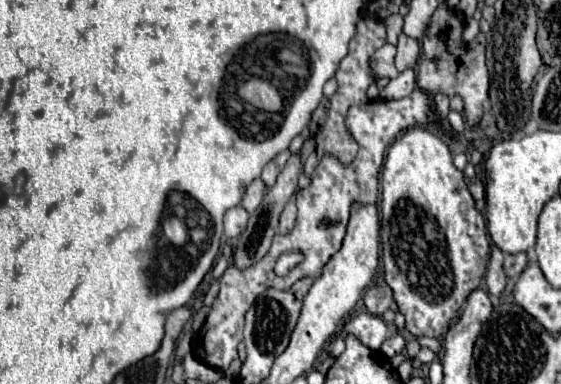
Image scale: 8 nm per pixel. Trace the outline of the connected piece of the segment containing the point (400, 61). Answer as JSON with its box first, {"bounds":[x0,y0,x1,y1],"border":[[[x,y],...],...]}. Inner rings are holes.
{"bounds":[396,35,420,71],"border":[[[408,35],[398,37],[398,53],[396,53],[396,69],[404,71],[408,67],[416,67],[420,59],[420,41],[410,39]]]}

